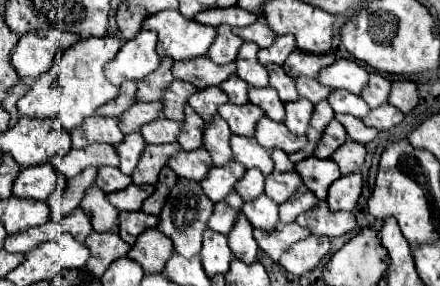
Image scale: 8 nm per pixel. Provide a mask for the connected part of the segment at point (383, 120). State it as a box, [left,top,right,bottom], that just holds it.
[364,103,404,131]

